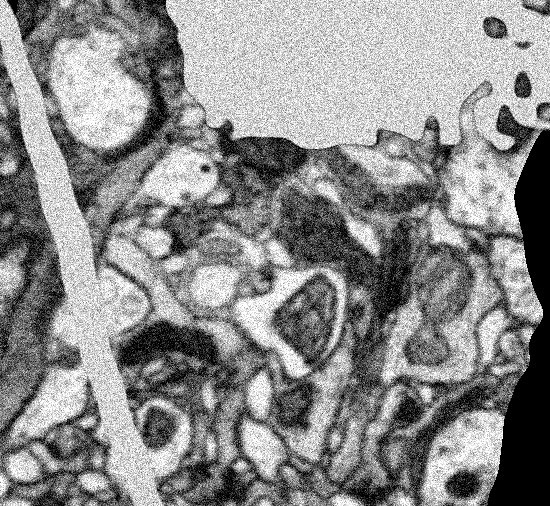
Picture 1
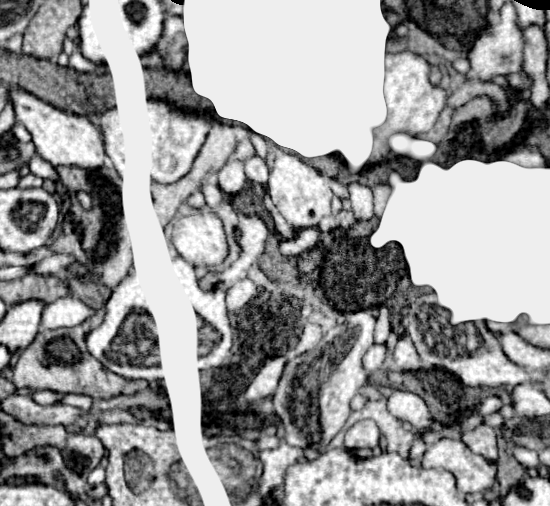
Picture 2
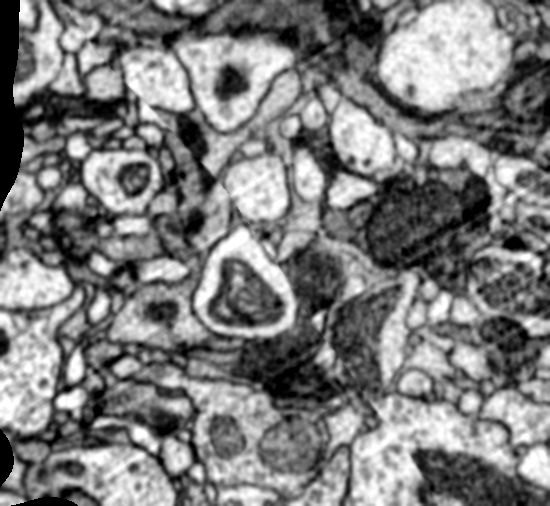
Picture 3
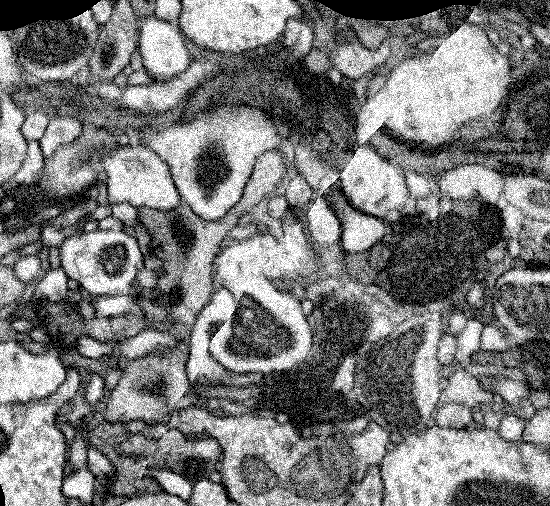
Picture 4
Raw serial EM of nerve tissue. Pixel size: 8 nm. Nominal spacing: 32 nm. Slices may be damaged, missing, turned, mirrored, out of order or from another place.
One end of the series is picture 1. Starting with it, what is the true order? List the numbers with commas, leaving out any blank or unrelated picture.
1, 2, 3, 4

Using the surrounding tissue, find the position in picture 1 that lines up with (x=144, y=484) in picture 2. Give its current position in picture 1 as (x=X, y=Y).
(x=441, y=346)

